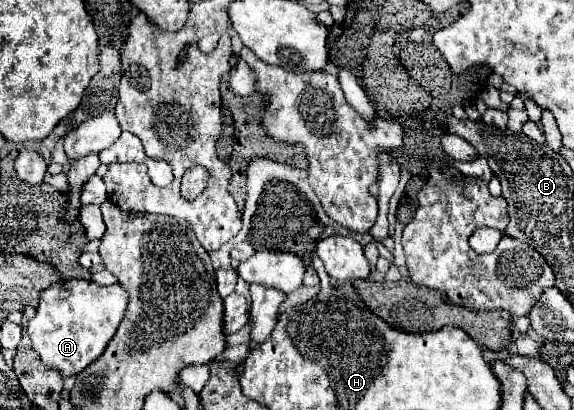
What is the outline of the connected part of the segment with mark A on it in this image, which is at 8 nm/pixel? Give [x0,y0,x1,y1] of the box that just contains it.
[28,280,128,376]

